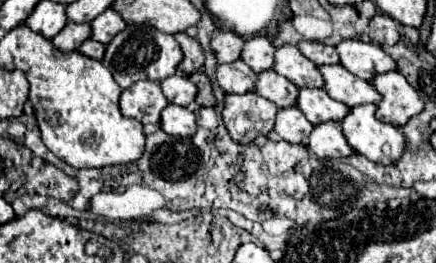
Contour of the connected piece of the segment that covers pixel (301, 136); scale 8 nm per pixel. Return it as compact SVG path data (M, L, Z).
M297 106L279 110L277 114L275 132L291 144L307 144L307 138L313 132L313 128L315 126L305 118L305 114L301 114Z

